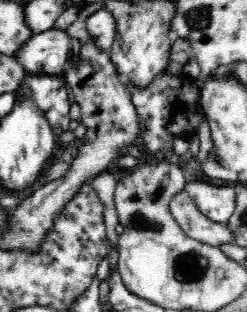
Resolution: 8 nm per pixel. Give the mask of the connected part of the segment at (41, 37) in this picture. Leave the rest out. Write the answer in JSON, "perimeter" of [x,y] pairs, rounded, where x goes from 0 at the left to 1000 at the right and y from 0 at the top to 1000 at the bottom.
{"perimeter":[[[215,93],[142,106],[105,147],[65,179],[73,202],[97,208],[105,231],[174,231],[194,240],[239,244],[287,196],[312,157],[312,135],[267,93]]]}

